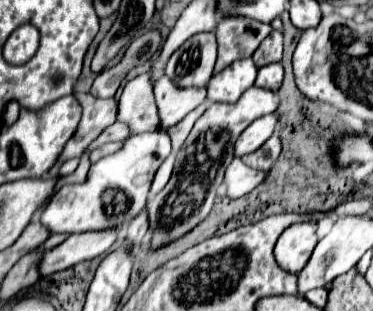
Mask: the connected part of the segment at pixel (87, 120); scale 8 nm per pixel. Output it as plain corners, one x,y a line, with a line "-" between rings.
74,94
78,98
78,102
82,104
84,112
82,112
82,120
78,124
78,130
74,132
74,136
66,142
62,154
58,156
56,164
50,168
50,176
58,174
58,168
68,160
68,158
80,158
82,152
86,150
86,146
110,124
116,122
116,100
108,98
108,100
100,100
100,98
92,98
90,94

